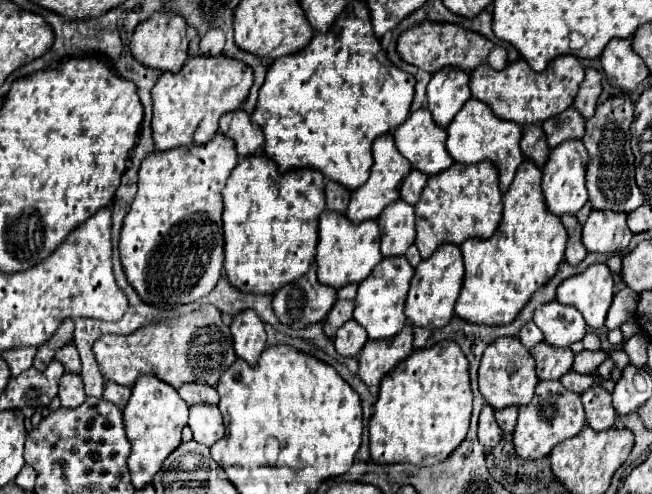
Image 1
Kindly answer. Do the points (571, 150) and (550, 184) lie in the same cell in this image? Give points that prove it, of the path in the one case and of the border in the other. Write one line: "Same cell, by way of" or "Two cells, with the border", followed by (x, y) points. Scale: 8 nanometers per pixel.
Same cell, by way of (562, 155), (562, 174), (551, 185)

